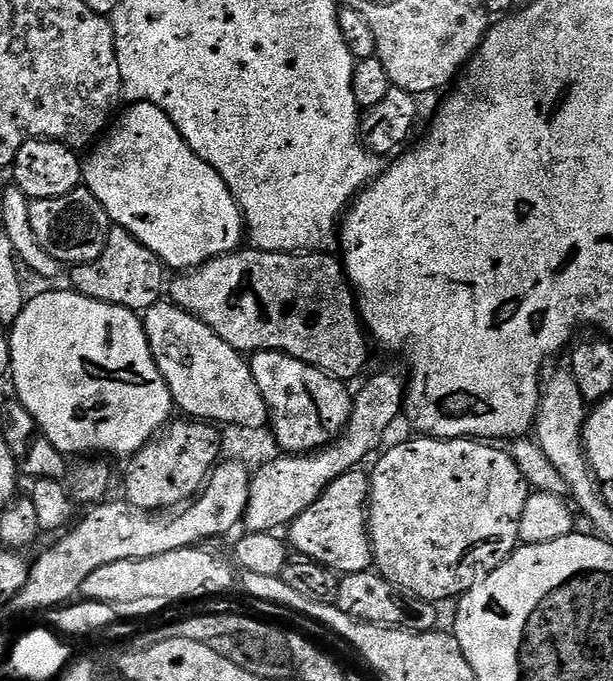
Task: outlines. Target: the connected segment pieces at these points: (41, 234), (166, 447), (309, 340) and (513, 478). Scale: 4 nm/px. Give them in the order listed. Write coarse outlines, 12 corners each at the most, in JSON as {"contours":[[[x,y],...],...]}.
{"contours":[[[81,186],[31,201],[30,230],[61,265],[93,264],[110,221]],[[173,419],[127,461],[123,499],[195,500],[221,459],[221,429]],[[237,250],[171,303],[241,354],[368,364],[343,263]],[[420,436],[373,468],[375,571],[469,592],[512,556],[511,451]]]}

